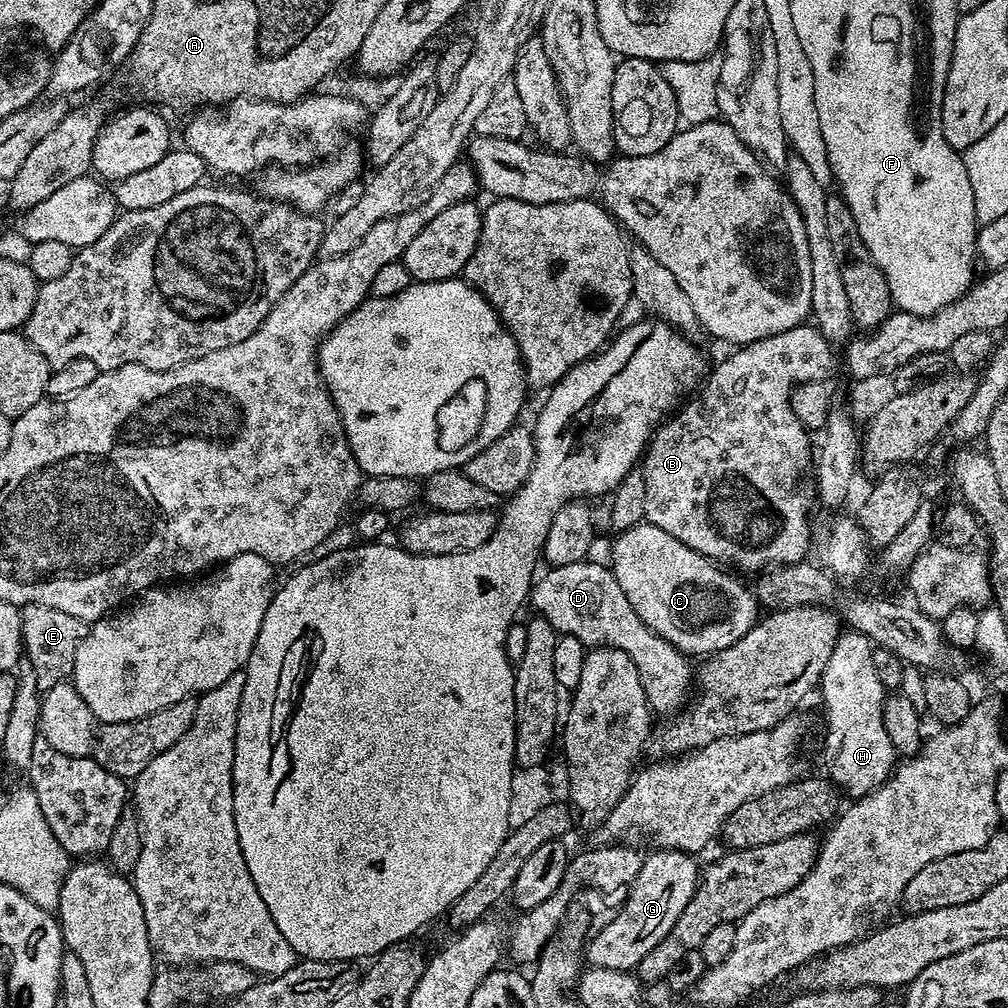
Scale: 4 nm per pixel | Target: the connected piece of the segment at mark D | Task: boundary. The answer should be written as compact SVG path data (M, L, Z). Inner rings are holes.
M584 559L573 565L549 567L544 577L533 583L530 593L530 608L541 616L561 636L573 636L582 642L585 649L598 647L617 648L630 654L630 662L638 666L640 681L653 713L668 712L694 684L694 664L673 644L666 642L634 614L630 598L622 594L611 567L594 565Z

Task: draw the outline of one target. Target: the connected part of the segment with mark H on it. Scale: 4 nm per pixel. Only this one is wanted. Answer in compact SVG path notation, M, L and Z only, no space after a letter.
M841 631L818 685L818 692L824 695L824 706L828 710L828 733L824 736L824 760L828 763L826 776L841 793L849 792L852 798L867 796L875 788L881 788L898 764L898 753L883 725L886 690L882 682L878 682L878 670L874 670L873 647L872 641L862 633Z

